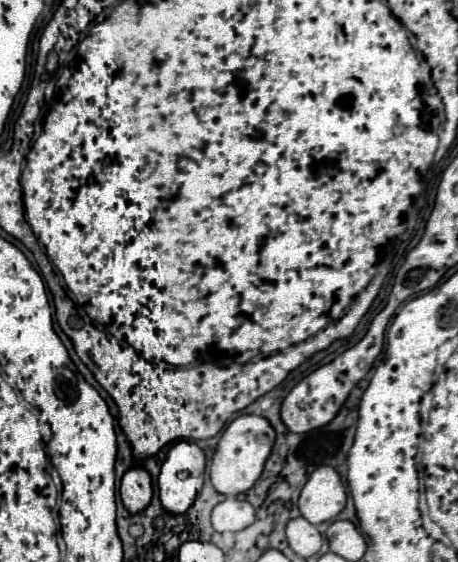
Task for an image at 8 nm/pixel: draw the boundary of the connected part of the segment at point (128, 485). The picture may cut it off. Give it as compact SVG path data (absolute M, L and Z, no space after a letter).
M131 468L121 480L121 500L131 514L145 510L151 502L151 476L143 468Z

